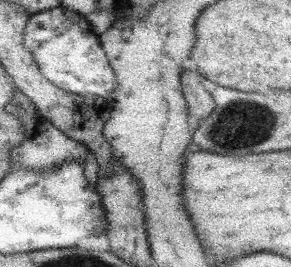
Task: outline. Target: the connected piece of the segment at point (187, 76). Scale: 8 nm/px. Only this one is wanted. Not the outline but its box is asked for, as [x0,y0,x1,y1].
[179,70,215,124]

